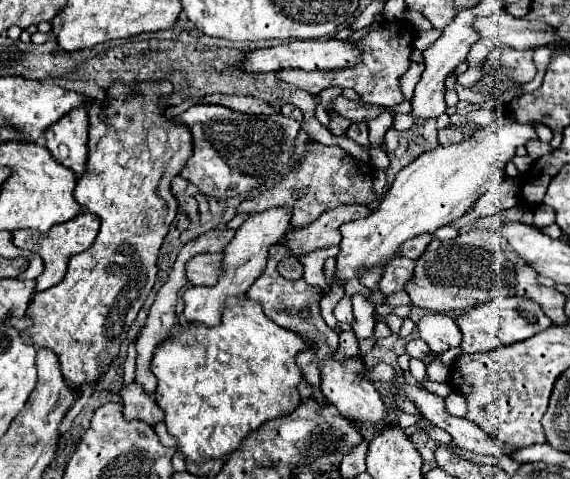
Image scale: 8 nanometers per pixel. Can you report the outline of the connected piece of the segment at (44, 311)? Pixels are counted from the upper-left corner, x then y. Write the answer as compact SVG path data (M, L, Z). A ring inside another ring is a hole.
M169 81L145 83L145 85L141 83L141 85L133 85L133 89L129 89L129 85L113 83L113 85L109 87L109 91L107 91L109 103L93 103L93 105L89 107L89 161L87 161L85 175L83 175L83 177L79 179L79 183L77 183L75 199L77 199L77 203L79 203L81 207L85 207L89 213L95 213L95 215L101 219L101 229L99 229L99 235L97 235L95 243L93 243L87 251L83 251L83 253L71 257L63 281L61 281L59 285L51 287L51 289L47 289L47 291L41 291L41 293L35 295L35 299L33 299L33 303L31 303L29 311L27 311L27 317L31 317L33 327L29 327L27 331L23 331L23 339L25 339L27 343L37 345L37 347L51 349L51 351L57 355L57 359L59 359L59 363L61 363L63 379L65 379L67 385L69 385L73 391L77 391L79 395L81 395L81 389L83 389L83 387L89 387L89 385L95 385L95 383L101 381L101 377L103 377L105 371L109 369L111 361L117 357L119 345L127 339L129 325L135 321L135 317L137 317L137 313L139 313L139 309L141 309L141 305L143 305L147 293L151 291L151 287L153 287L153 283L155 283L155 277L157 277L157 253L159 253L159 247L161 247L161 243L163 243L163 239L165 239L165 235L167 235L167 231L169 231L169 225L173 223L173 219L175 219L175 215L177 215L177 199L175 199L173 193L171 193L171 179L173 179L175 175L181 173L183 165L185 165L187 159L191 157L191 153L193 153L193 145L191 145L193 137L191 137L191 133L189 133L189 129L187 129L185 125L173 125L171 119L165 117L165 113L163 113L165 107L163 107L161 101L163 101L163 97L167 97L167 95L171 95L171 93L173 93L173 89L171 89L171 83L169 83ZM101 111L105 111L105 117L103 117L103 119L99 117Z

